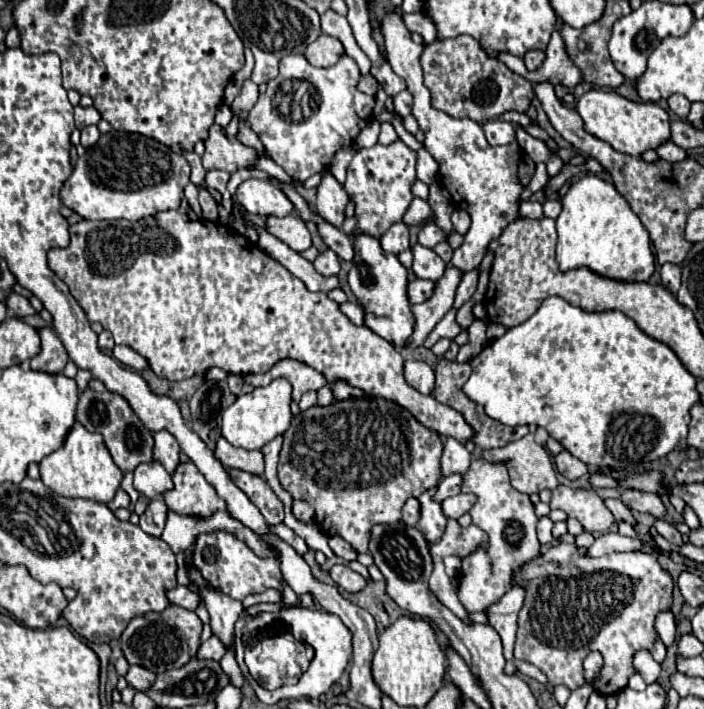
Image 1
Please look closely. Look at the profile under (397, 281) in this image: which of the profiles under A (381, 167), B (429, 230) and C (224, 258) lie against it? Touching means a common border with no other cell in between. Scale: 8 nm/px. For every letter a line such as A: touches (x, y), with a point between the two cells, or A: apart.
A: touches (368, 233)
B: apart
C: touches (382, 337)

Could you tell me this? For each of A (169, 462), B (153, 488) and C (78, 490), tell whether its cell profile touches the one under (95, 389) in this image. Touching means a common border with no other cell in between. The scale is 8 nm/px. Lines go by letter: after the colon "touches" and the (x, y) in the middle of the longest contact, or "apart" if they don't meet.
A: touches (153, 445)
B: touches (140, 464)
C: touches (103, 442)

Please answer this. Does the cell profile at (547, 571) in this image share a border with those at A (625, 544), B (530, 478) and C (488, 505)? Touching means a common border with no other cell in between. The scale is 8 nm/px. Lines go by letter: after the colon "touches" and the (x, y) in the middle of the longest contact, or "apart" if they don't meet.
A: touches (616, 551)
B: apart
C: touches (521, 565)

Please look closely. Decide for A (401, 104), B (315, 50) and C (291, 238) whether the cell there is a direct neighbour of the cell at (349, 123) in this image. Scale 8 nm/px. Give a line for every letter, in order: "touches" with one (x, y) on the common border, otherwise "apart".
A: apart
B: touches (320, 66)
C: apart

